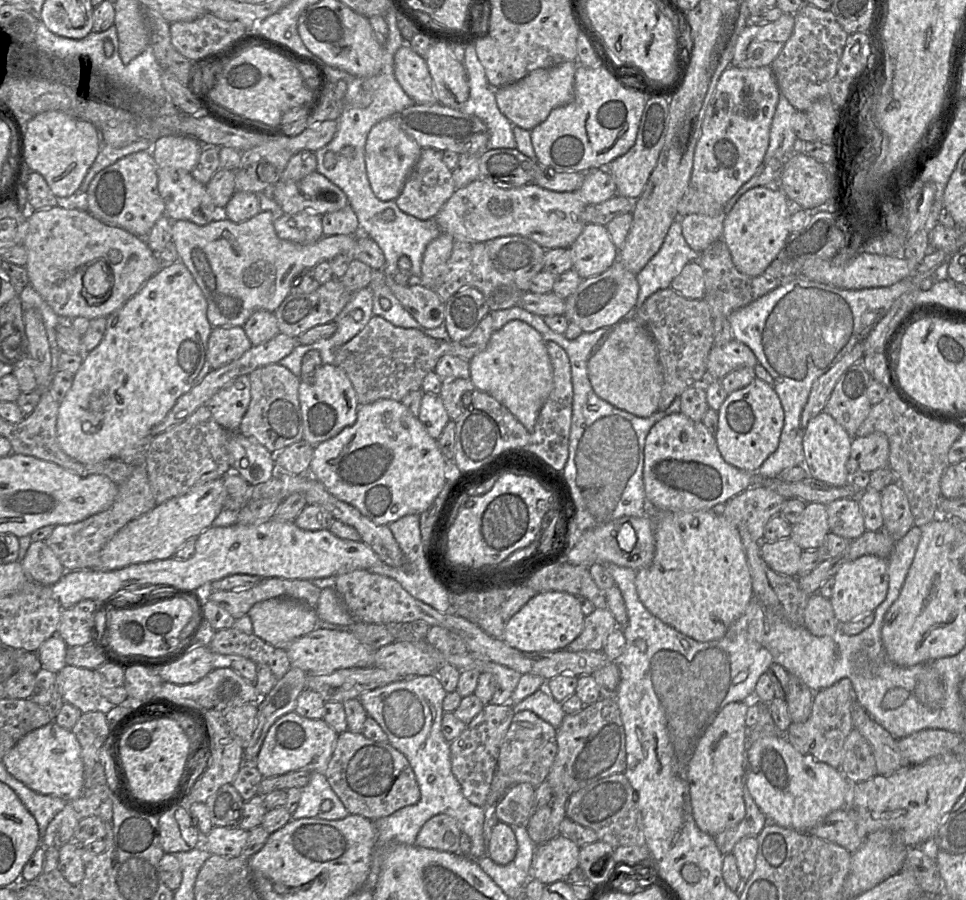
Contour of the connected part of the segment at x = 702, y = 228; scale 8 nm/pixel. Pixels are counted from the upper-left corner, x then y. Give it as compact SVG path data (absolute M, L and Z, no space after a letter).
M688 214L680 217L682 235L687 244L701 253L712 243L722 238L723 217Z

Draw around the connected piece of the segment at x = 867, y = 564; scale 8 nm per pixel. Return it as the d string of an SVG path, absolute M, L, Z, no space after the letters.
M875 555L861 556L844 563L833 576L834 585L830 603L840 624L859 618L874 610L883 602L888 590L888 563Z

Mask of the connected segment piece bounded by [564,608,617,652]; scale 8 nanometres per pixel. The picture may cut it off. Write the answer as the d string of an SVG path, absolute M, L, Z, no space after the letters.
M596 608L585 616L583 631L564 650L602 651L608 635L616 628L617 623L608 608Z

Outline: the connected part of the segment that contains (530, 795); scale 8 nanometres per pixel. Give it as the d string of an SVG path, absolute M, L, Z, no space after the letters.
M520 783L512 787L492 809L498 822L510 826L524 825L533 811L535 788L529 783Z

